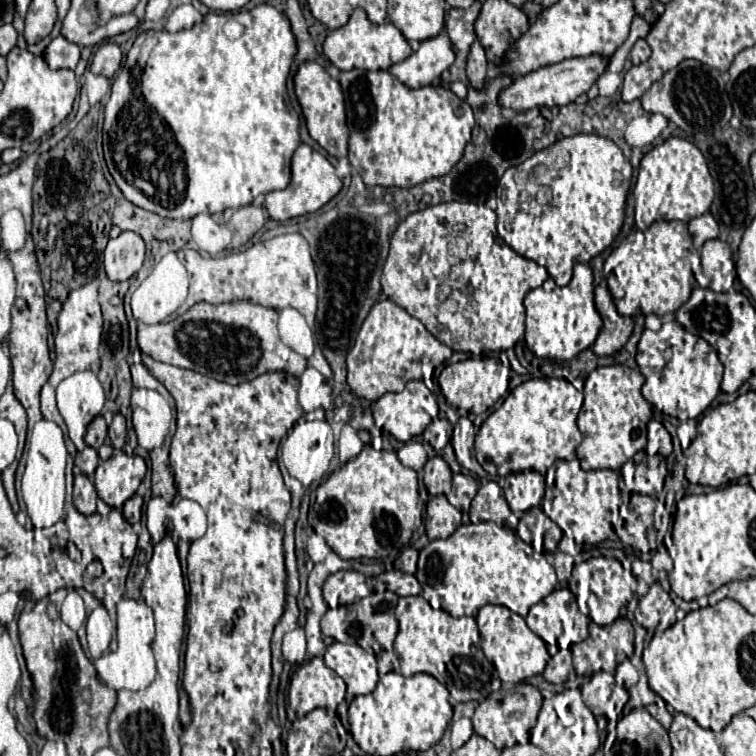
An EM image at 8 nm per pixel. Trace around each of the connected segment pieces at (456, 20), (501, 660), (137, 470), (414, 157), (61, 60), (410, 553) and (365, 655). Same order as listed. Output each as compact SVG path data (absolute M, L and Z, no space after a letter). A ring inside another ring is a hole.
M474 1L470 9L452 9L448 11L448 37L456 49L456 61L450 69L442 73L442 85L450 81L464 81L464 67L466 67L466 55L470 45L476 39L474 23L480 15L480 1Z
M484 605L476 617L482 639L482 651L488 661L496 661L496 671L504 683L520 683L534 675L540 675L550 659L546 643L528 629L526 621L502 605Z
M122 449L106 461L98 463L96 469L96 491L98 497L110 507L122 507L138 489L144 479L146 463L138 455L126 455Z
M352 69L338 75L346 101L346 119L350 131L350 165L362 175L368 187L414 187L426 179L446 175L462 157L474 127L474 115L466 101L458 99L450 89L440 85L426 85L412 89L400 83L388 71Z
M58 35L46 47L44 59L52 69L76 69L76 63L80 61L80 47Z
M412 546L402 550L397 560L397 569L404 573L415 574L417 571L417 562L419 551Z
M334 639L324 653L324 663L344 679L348 687L348 699L372 693L378 683L376 657L357 643L340 643Z

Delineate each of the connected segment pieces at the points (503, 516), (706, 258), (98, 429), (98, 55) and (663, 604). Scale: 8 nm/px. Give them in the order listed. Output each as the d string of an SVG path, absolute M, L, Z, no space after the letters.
M495 481L482 484L469 509L471 523L493 521L509 529L515 529L518 517L511 511L501 487Z
M720 239L706 241L700 251L700 259L701 271L695 273L697 284L716 292L728 292L736 279L730 245Z
M98 415L90 425L88 425L88 433L86 433L86 445L98 449L104 441L106 441L106 433L108 433L108 425L104 421L102 415Z
M106 41L96 49L92 63L90 63L90 71L112 79L116 75L116 71L120 69L120 61L122 61L122 51L120 51L118 43Z
M654 583L648 593L639 599L634 612L636 621L650 633L654 633L661 620L669 620L671 625L677 621L677 607L659 583Z

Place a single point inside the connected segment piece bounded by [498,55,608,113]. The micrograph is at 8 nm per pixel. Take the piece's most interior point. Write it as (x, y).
(560, 84)

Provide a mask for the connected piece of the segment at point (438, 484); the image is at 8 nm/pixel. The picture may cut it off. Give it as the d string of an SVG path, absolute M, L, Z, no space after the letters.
M440 455L428 459L428 463L424 465L421 479L430 497L446 495L452 487L452 471Z

